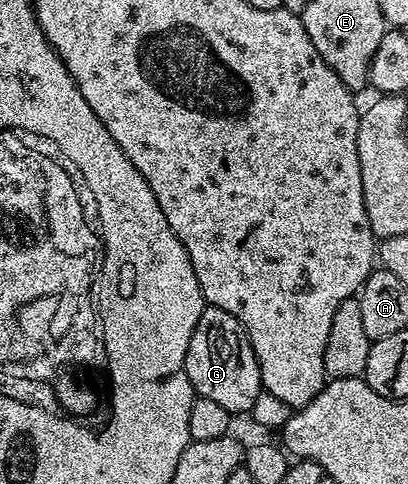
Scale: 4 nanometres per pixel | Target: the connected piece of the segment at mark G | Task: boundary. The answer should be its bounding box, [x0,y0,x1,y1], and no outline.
[184,306,262,415]

